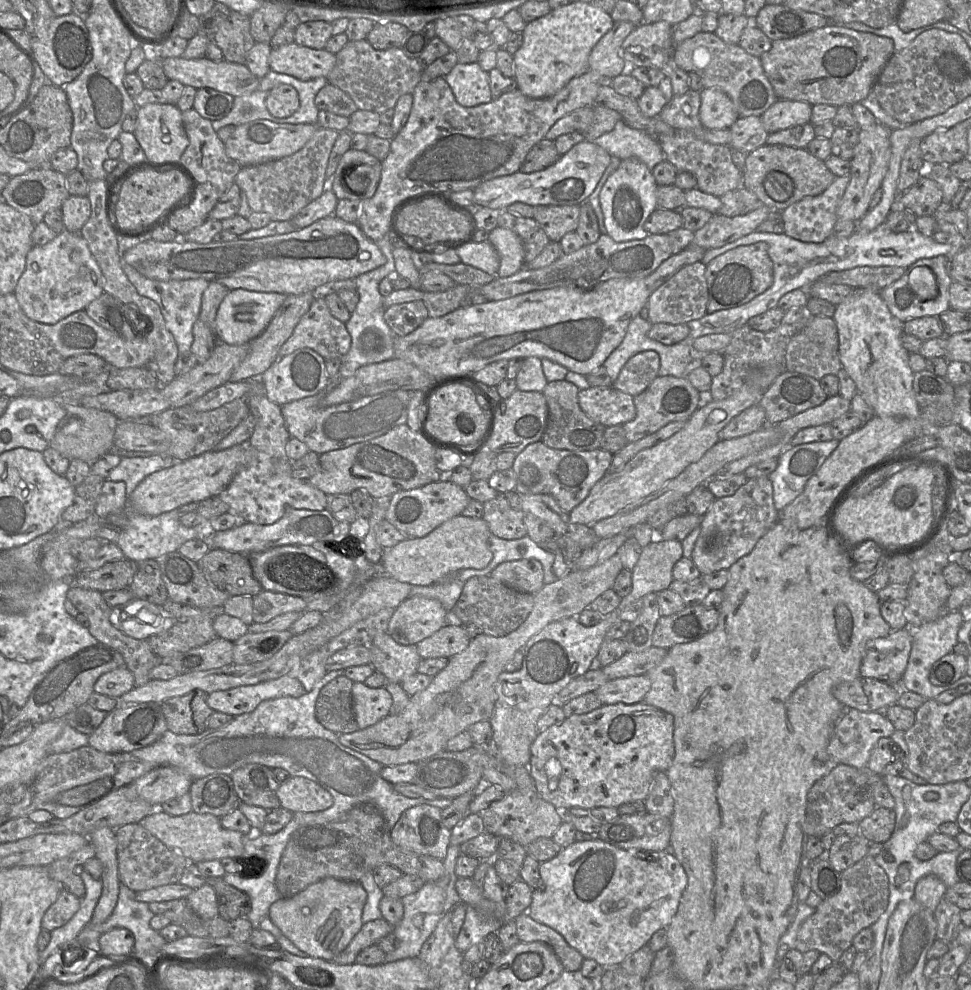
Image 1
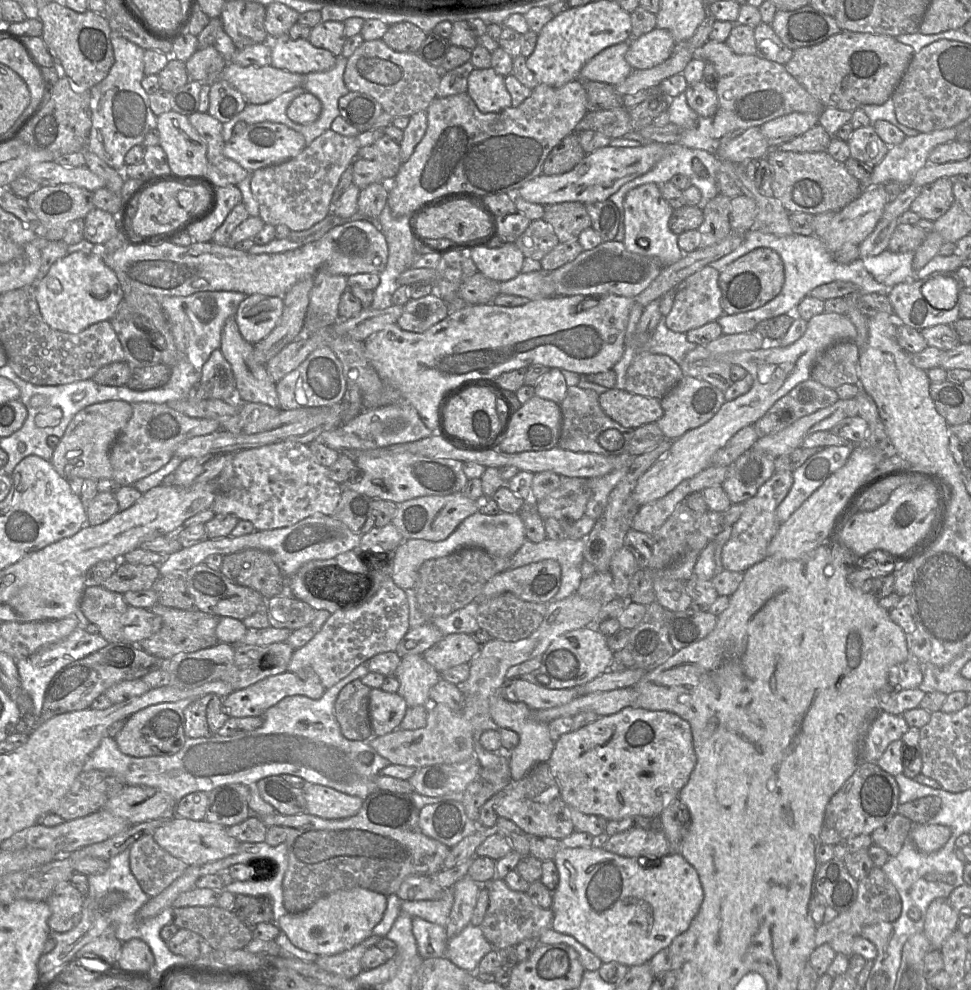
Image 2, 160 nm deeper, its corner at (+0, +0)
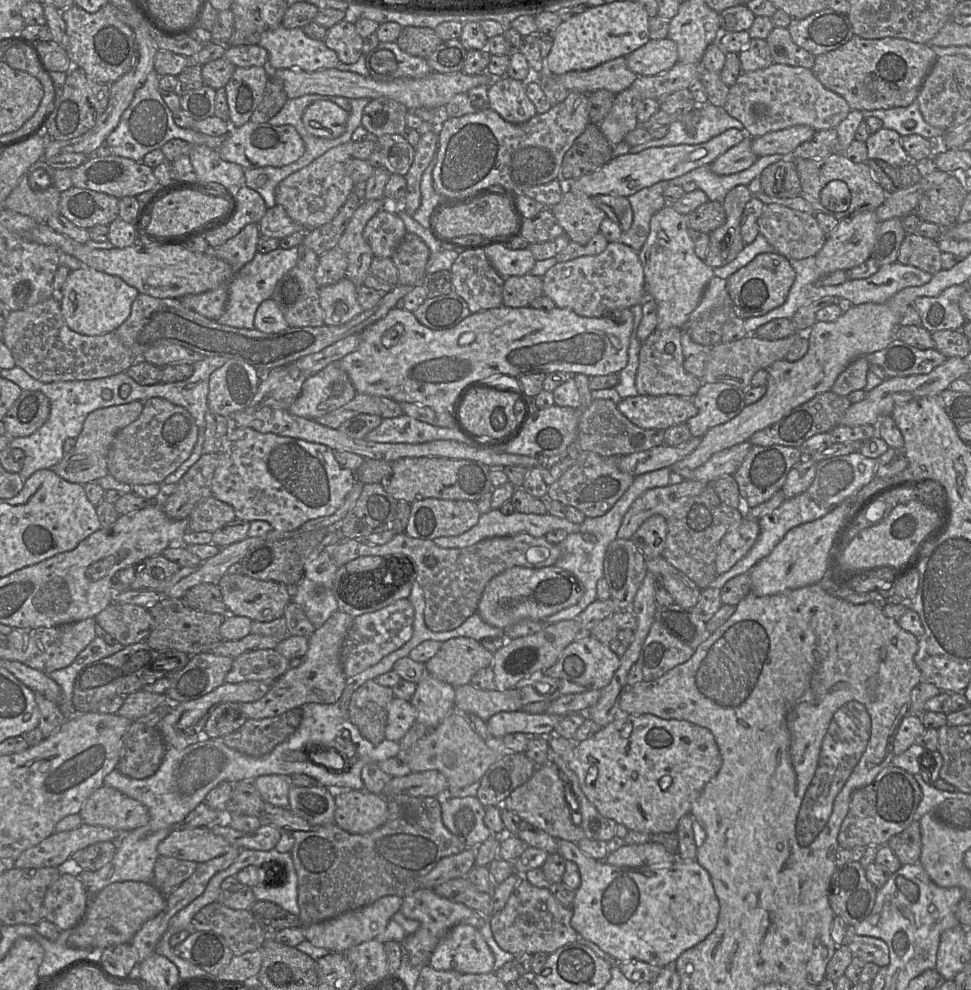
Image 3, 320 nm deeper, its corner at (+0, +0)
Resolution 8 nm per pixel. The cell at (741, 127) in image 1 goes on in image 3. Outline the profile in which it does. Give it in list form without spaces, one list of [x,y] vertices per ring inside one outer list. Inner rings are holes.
[[[747,135],[739,144],[716,158],[710,164],[711,171],[717,175],[730,175],[752,166],[758,159],[752,150],[752,140],[753,138]]]

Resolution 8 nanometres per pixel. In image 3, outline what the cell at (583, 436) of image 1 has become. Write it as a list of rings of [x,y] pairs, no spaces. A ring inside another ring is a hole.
[[[593,399],[588,407],[579,411],[576,441],[583,451],[618,457],[663,445],[664,430],[640,428],[624,416],[611,400]]]

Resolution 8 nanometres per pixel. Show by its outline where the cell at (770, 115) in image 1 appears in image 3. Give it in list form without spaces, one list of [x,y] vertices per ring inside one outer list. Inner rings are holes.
[[[805,125],[769,132],[753,138],[752,150],[758,157],[774,154],[791,157],[794,150],[809,140],[814,133],[811,127]]]

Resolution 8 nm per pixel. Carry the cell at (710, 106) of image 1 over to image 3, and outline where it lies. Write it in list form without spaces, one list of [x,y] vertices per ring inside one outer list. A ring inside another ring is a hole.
[[[730,128],[701,144],[652,147],[636,153],[620,154],[612,157],[598,170],[573,181],[566,181],[566,189],[578,190],[590,197],[598,194],[628,197],[660,181],[677,178],[700,166],[710,165],[720,155],[739,144],[746,136],[744,130]]]

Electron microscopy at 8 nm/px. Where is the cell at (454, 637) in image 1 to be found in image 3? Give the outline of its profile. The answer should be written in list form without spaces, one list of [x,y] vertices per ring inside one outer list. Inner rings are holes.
[[[467,637],[451,638],[443,642],[437,653],[425,664],[428,673],[455,688],[469,684],[479,670],[491,667],[493,653],[484,648],[477,640]]]

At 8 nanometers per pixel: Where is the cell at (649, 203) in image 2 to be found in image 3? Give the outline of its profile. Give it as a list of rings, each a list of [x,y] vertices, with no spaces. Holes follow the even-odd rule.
[[[666,204],[652,216],[647,240],[638,251],[644,270],[646,295],[657,304],[658,329],[683,329],[709,281],[715,276],[713,269],[695,253],[686,216]]]

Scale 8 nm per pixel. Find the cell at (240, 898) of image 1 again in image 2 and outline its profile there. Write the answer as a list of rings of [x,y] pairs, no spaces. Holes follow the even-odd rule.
[[[236,895],[232,911],[249,927],[274,922],[272,902],[265,896]]]

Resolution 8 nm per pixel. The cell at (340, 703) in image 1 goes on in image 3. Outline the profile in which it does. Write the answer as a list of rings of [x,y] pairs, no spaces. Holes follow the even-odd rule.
[[[375,680],[366,681],[351,696],[348,706],[349,720],[358,728],[362,737],[373,744],[380,744],[386,739],[388,705],[394,697],[392,688],[382,686]]]

